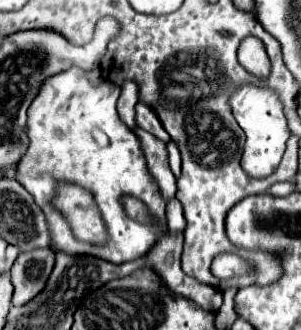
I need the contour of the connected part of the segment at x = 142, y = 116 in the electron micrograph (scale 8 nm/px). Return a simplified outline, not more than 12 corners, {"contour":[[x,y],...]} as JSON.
{"contour":[[135,105],[137,125],[161,125],[151,107]]}

